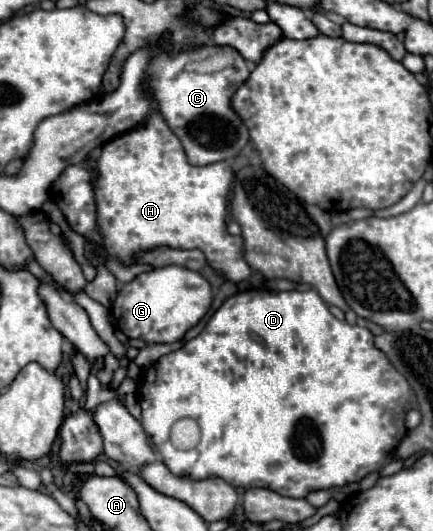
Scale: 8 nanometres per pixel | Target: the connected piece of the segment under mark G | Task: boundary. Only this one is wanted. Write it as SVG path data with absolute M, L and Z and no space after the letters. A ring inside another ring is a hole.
M163 266L127 282L111 306L111 316L127 338L141 338L147 344L171 344L181 340L207 314L209 306L211 286L199 272Z

